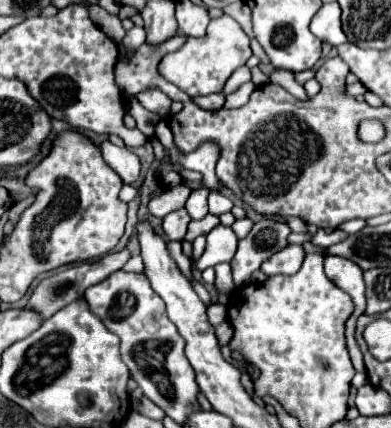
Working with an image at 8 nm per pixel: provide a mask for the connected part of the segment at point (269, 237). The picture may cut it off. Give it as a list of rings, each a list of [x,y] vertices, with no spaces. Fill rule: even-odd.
[[[264,218],[254,224],[250,234],[238,242],[238,252],[232,258],[232,276],[238,288],[250,284],[250,274],[260,268],[260,264],[274,252],[288,246],[286,238],[290,228],[286,222]]]

